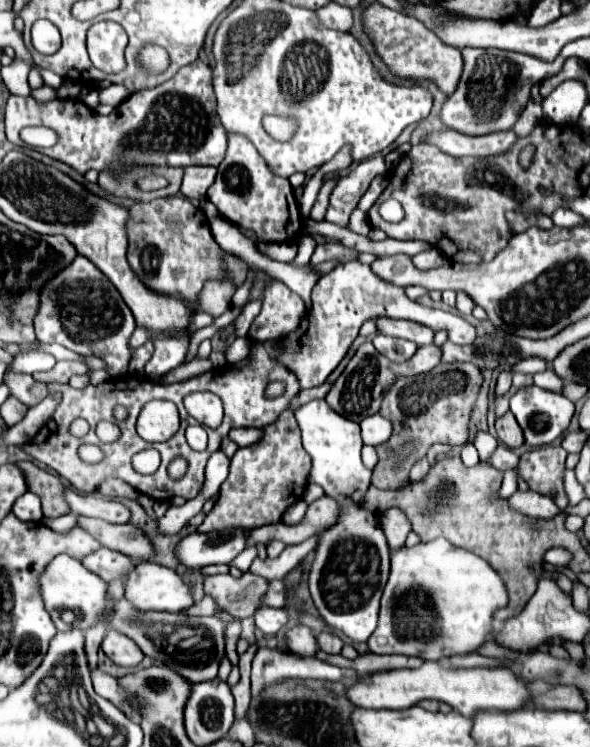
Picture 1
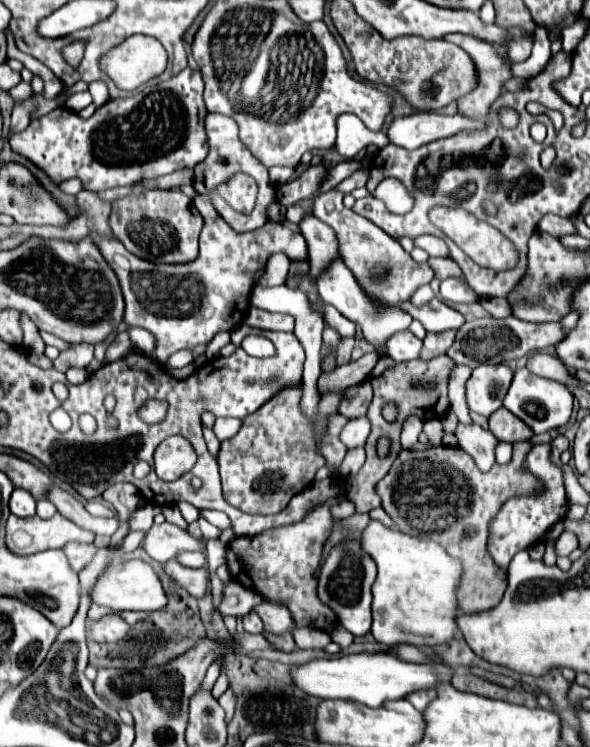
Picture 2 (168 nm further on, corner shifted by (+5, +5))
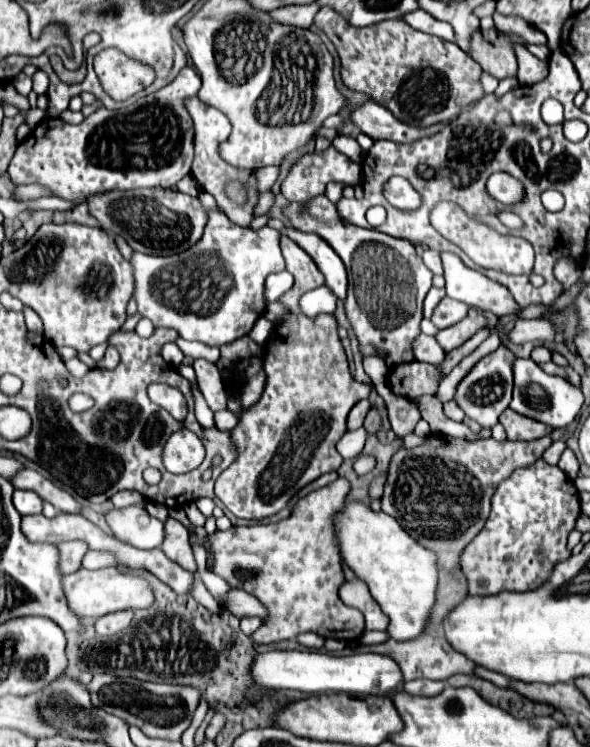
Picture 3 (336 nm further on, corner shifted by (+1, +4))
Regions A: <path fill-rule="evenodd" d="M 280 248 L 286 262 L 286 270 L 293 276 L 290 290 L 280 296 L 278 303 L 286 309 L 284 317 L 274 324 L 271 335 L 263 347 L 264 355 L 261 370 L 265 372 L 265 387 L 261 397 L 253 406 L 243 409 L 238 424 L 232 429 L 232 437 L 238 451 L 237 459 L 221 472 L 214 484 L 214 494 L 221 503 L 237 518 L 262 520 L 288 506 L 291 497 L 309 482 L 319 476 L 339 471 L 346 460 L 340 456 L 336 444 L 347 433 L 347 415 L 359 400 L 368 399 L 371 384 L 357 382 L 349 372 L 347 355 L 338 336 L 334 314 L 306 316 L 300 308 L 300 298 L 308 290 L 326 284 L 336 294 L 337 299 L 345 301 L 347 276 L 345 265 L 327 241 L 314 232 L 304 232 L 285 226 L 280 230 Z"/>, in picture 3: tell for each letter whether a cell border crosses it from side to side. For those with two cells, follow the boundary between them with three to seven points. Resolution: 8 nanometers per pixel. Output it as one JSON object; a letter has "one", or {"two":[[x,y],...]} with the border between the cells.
{"A":{"two":[[281,236],[286,235],[292,239],[311,258],[324,276],[325,282]]}}

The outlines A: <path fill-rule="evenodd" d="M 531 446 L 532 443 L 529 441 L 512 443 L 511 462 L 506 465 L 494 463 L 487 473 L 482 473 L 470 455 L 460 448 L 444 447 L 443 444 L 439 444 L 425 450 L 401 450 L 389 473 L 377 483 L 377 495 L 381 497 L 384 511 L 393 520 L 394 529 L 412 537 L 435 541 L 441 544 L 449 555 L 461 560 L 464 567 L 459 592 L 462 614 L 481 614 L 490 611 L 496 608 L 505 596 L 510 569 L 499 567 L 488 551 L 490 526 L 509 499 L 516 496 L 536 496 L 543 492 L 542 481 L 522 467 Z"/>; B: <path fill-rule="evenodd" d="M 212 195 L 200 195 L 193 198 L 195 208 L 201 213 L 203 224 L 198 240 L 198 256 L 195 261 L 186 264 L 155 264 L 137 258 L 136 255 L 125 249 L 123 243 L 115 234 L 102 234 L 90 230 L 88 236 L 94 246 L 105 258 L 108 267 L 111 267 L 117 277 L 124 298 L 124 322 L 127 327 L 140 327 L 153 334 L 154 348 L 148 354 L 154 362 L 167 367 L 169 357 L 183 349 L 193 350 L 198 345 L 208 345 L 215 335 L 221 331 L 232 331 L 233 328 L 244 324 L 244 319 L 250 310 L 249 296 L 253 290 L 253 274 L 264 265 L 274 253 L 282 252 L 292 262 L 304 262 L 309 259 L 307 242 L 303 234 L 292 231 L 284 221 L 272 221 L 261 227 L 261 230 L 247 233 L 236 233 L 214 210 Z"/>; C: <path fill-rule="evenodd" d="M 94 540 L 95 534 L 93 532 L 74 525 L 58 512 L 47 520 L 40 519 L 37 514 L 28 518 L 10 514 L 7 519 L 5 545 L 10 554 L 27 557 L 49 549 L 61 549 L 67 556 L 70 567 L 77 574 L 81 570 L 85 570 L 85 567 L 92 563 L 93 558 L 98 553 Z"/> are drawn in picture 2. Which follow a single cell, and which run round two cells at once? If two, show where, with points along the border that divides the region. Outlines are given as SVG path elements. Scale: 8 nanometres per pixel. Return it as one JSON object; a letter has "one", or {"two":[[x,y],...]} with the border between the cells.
{"A":"one","B":"one","C":{"two":[[93,543],[70,541],[63,549]]}}

